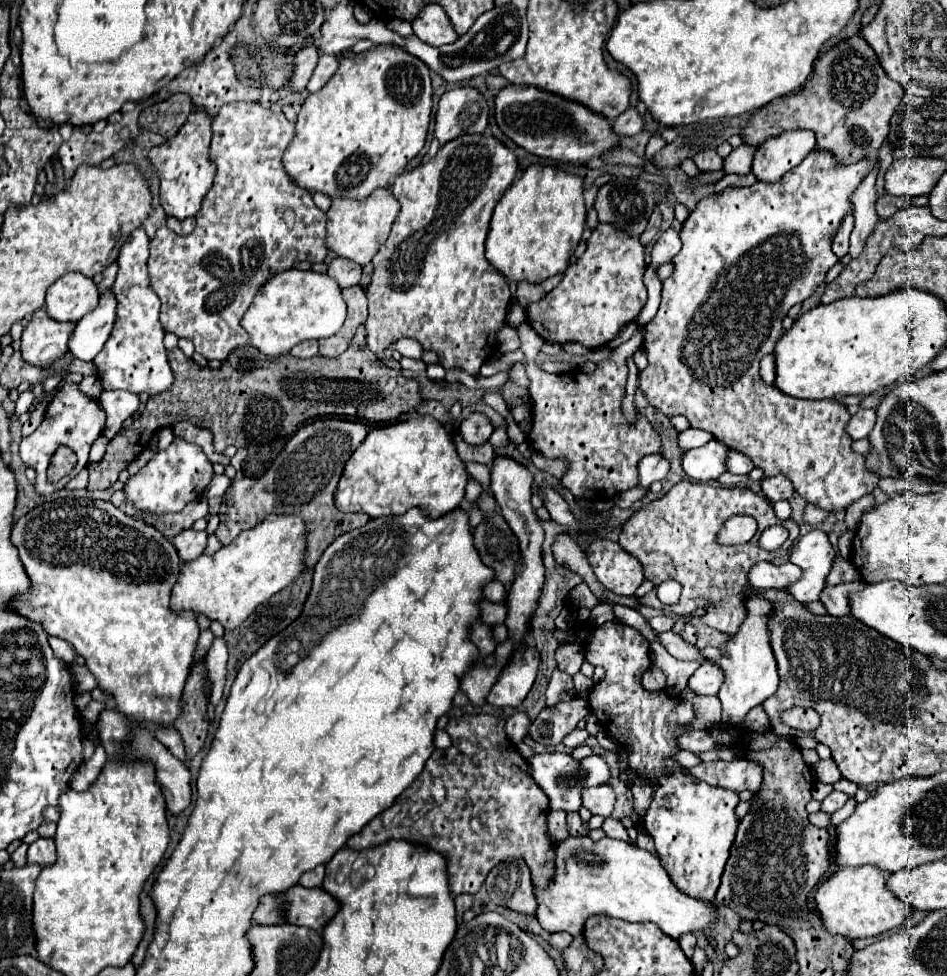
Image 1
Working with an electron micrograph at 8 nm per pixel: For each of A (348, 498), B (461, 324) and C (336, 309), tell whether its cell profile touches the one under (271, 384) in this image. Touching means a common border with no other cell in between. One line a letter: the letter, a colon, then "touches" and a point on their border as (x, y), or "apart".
A: touches (389, 422)
B: touches (366, 341)
C: touches (265, 353)

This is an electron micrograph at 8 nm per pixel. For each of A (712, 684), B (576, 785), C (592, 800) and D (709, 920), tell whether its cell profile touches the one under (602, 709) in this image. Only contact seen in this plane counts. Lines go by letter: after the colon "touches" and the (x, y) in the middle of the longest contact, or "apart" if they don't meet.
A: touches (692, 689)
B: apart
C: apart
D: touches (677, 884)

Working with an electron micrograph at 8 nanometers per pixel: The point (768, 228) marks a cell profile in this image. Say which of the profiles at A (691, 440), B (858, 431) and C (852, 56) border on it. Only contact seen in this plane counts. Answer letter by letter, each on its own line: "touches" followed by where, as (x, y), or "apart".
A: touches (703, 429)
B: touches (847, 429)
C: touches (845, 163)

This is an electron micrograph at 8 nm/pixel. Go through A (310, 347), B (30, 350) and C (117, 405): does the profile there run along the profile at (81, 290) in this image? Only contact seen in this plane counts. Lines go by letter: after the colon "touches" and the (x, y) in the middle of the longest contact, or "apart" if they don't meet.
A: apart
B: touches (57, 319)
C: apart

